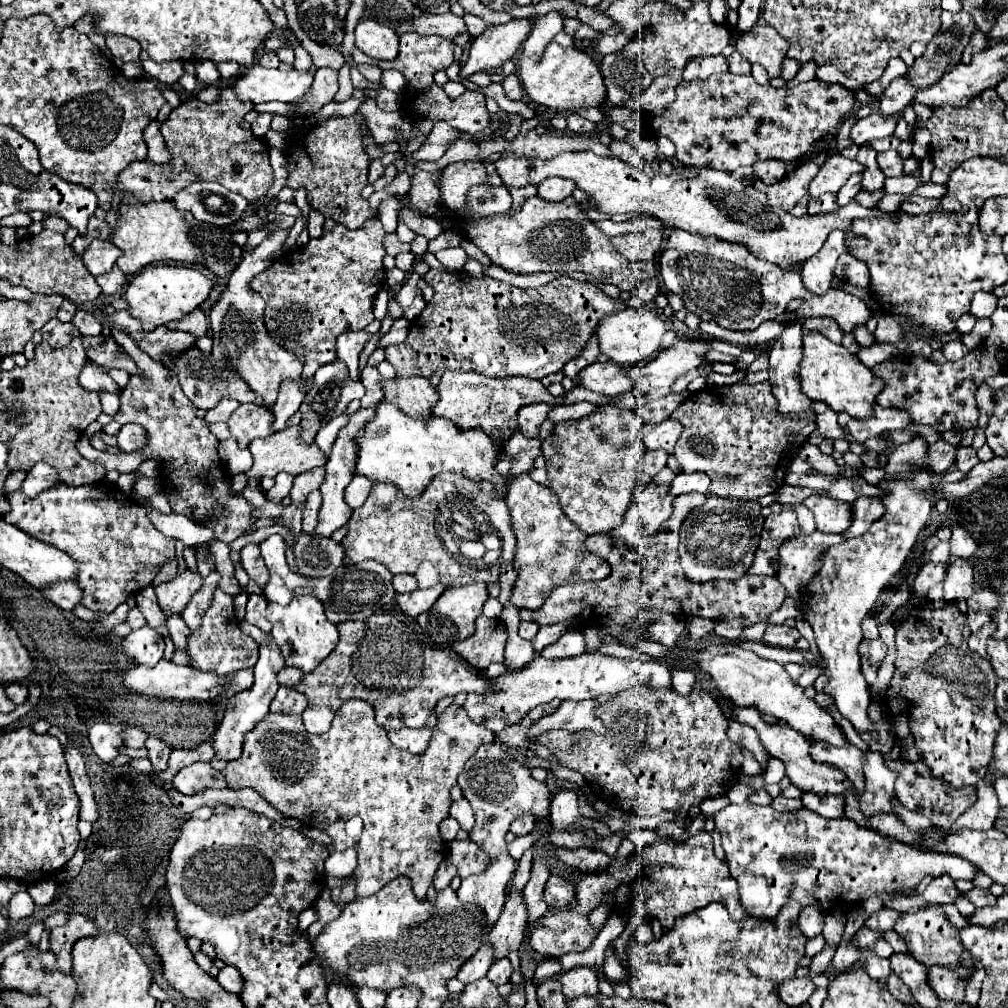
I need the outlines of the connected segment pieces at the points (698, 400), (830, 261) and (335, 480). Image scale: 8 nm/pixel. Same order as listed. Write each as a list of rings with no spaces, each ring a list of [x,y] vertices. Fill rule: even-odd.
[[[770,381],[755,385],[706,387],[694,393],[672,417],[684,425],[674,457],[684,473],[702,471],[710,477],[710,493],[732,499],[760,499],[774,493],[796,459],[806,437],[816,429],[812,415],[780,415]]]
[[[832,231],[832,235],[828,235],[824,247],[808,261],[804,261],[804,269],[802,269],[802,281],[804,285],[822,295],[824,291],[830,289],[830,281],[834,277],[834,267],[838,257],[844,253],[844,231]]]
[[[368,407],[368,409],[360,409],[356,411],[352,417],[350,417],[350,423],[340,429],[338,433],[338,439],[332,447],[332,453],[328,457],[328,463],[326,463],[326,477],[324,477],[324,483],[320,485],[320,493],[322,493],[322,507],[320,507],[320,519],[318,519],[318,525],[316,529],[310,533],[312,537],[330,537],[336,529],[340,529],[342,525],[346,525],[352,509],[346,505],[344,501],[344,489],[346,485],[350,483],[350,479],[354,477],[354,463],[356,463],[356,443],[352,441],[352,437],[356,437],[362,427],[370,421],[370,417],[374,415],[374,409],[376,407]]]

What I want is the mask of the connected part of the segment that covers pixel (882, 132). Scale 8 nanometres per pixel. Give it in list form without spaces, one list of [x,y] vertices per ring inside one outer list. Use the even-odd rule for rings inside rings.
[[[904,111],[900,115],[880,115],[872,113],[864,119],[858,119],[852,127],[852,141],[854,143],[868,143],[872,139],[884,139],[894,135],[896,123],[904,117]]]

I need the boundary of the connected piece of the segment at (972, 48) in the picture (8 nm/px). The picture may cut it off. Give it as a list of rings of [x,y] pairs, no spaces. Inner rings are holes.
[[[974,35],[974,39],[972,39],[972,43],[966,47],[966,51],[962,53],[962,61],[964,63],[968,63],[968,59],[976,53],[976,51],[982,51],[982,49],[986,49],[986,41],[984,41],[984,37],[982,35]]]

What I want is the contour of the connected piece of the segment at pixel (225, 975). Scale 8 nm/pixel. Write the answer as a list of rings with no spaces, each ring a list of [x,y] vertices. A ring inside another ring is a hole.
[[[226,965],[226,967],[218,973],[216,981],[218,981],[226,991],[236,993],[236,995],[242,991],[242,983],[244,983],[240,971],[238,971],[236,967],[230,967],[230,965]]]

